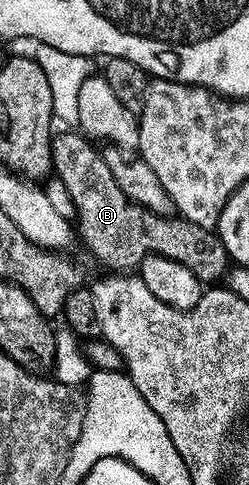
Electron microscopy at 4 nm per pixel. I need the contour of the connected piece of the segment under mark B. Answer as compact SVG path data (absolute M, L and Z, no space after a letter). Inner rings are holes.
M82 132L59 133L52 138L52 168L64 181L75 205L77 229L83 232L83 241L108 265L111 271L135 271L151 253L173 259L204 283L215 283L229 269L227 249L219 240L218 232L197 227L178 215L162 217L137 203L133 203L117 187L117 179L103 161L103 154Z

